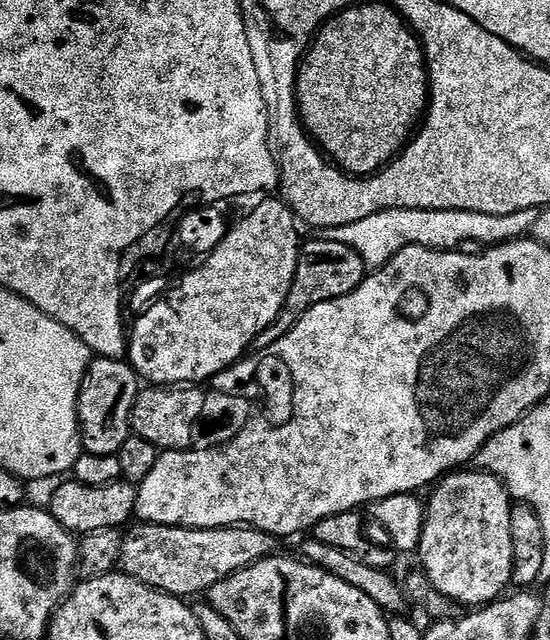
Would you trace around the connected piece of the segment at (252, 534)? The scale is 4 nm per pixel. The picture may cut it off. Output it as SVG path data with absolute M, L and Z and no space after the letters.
M136 523L120 538L119 572L126 577L156 589L160 593L168 593L171 597L189 599L195 593L207 594L214 583L222 583L230 575L258 563L262 559L273 556L277 552L277 538L261 529L251 527L229 527L226 529L181 529L179 525L150 525Z

